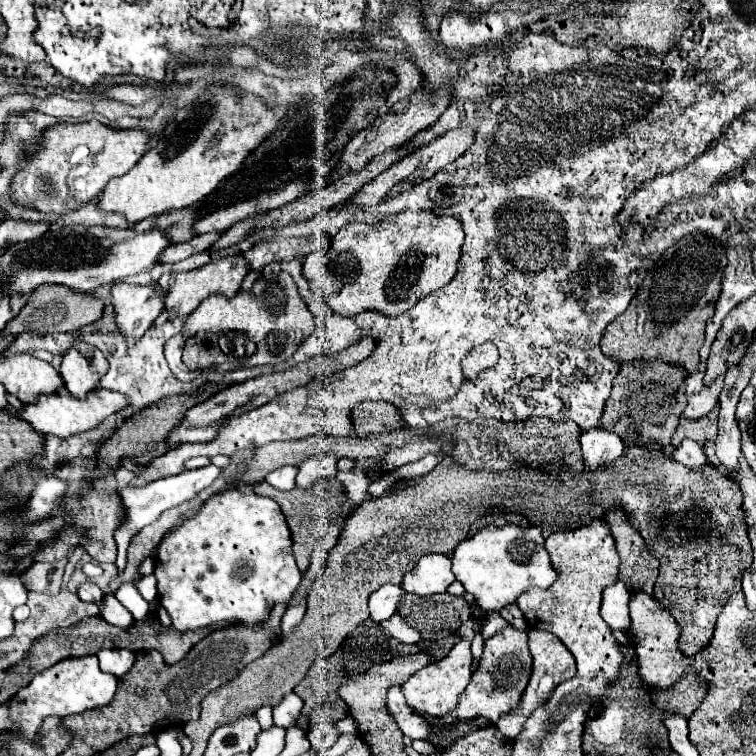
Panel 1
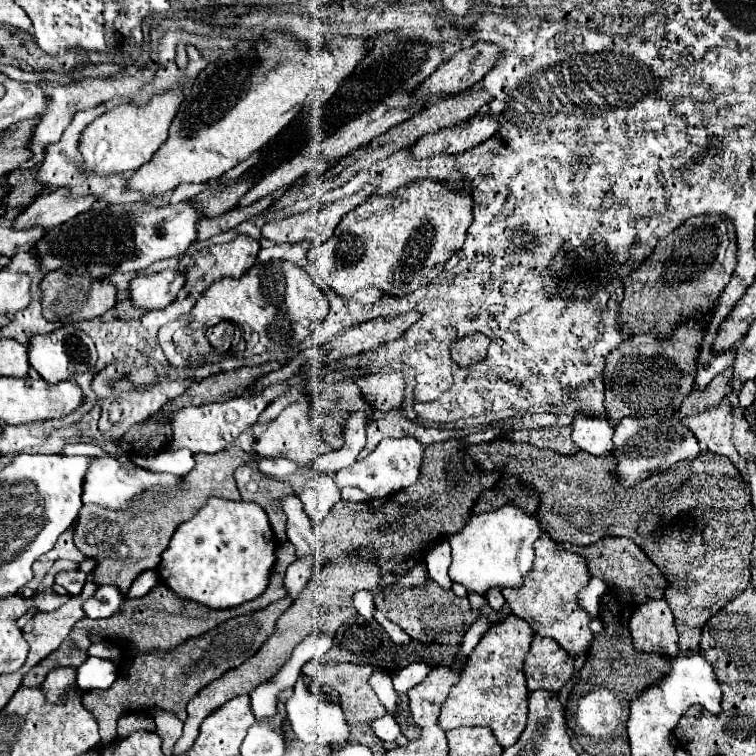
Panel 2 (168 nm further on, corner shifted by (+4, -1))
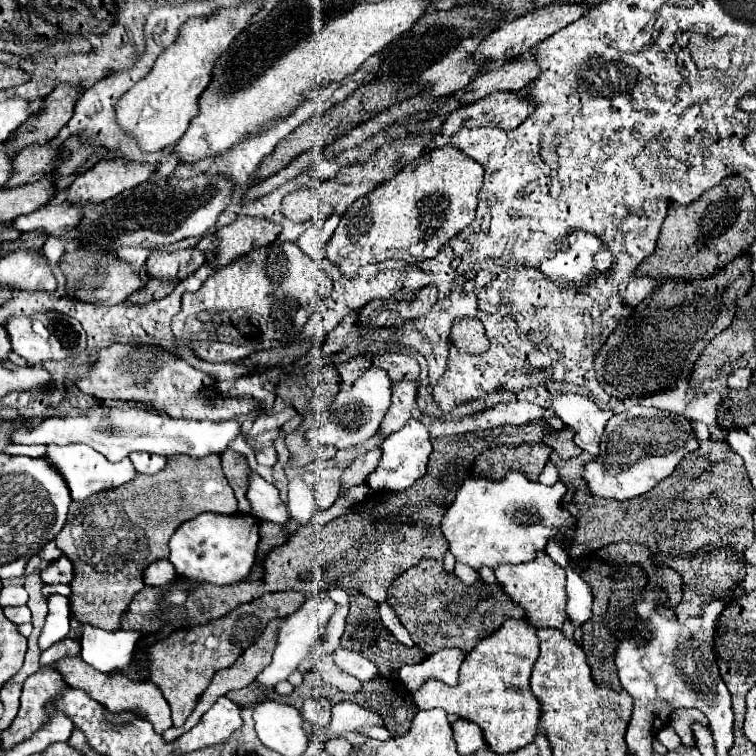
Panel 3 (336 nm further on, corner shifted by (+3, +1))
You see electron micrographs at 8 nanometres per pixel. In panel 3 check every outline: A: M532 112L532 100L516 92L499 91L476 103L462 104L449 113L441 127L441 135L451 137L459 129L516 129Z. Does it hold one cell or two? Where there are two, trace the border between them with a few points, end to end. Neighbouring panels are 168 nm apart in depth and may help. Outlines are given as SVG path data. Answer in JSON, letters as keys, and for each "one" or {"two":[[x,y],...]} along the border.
{"A":"one"}

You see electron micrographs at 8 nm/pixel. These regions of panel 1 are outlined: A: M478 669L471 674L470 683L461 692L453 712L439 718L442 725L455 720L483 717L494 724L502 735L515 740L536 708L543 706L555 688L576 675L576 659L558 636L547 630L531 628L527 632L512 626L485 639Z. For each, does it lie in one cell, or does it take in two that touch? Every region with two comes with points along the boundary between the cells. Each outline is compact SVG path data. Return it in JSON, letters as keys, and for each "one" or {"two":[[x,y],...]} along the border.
{"A":{"two":[[527,632],[529,654],[532,658],[531,675],[517,705],[504,712],[494,724]]}}

